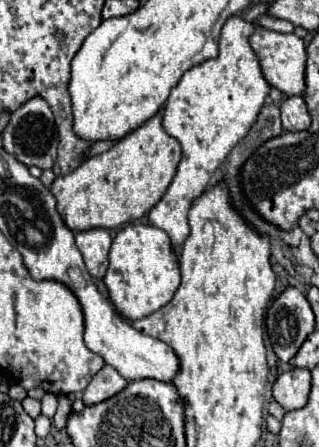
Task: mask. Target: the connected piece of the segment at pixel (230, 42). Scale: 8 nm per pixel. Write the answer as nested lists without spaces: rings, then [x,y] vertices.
[[[231,17],[221,31],[219,57],[189,69],[163,107],[163,129],[181,143],[183,153],[171,185],[149,211],[149,223],[163,229],[177,251],[189,233],[187,213],[191,201],[205,191],[221,161],[247,135],[269,95],[271,85],[265,81],[257,55],[249,45],[253,29],[253,23],[245,23],[241,17]]]

